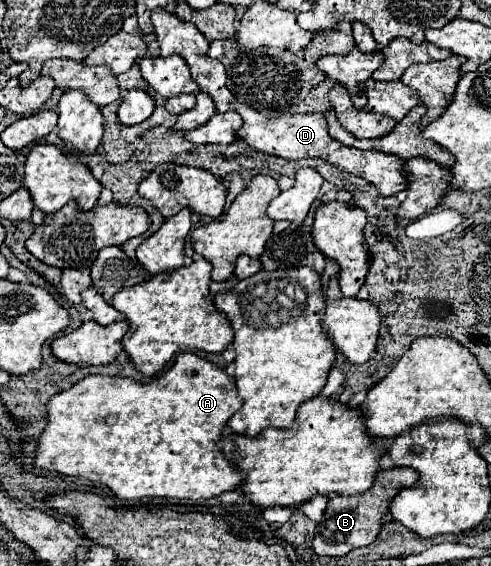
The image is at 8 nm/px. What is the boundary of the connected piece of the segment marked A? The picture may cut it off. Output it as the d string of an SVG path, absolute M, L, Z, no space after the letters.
M181 353L171 369L153 383L137 383L127 377L89 375L47 401L47 425L37 439L33 465L103 483L119 499L129 501L143 497L211 499L225 491L233 491L241 483L241 475L217 445L223 425L241 405L243 401L237 397L235 381L223 369L195 353Z

